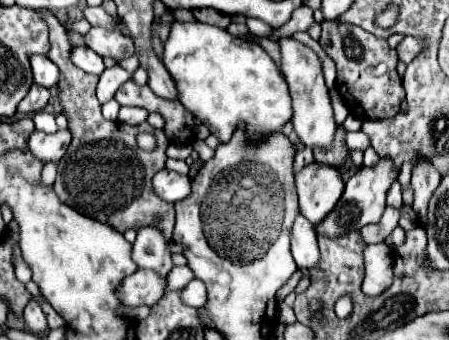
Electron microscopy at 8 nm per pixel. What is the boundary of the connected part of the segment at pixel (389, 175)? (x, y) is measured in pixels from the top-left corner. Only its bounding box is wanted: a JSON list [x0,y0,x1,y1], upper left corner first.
[315,157,397,237]

